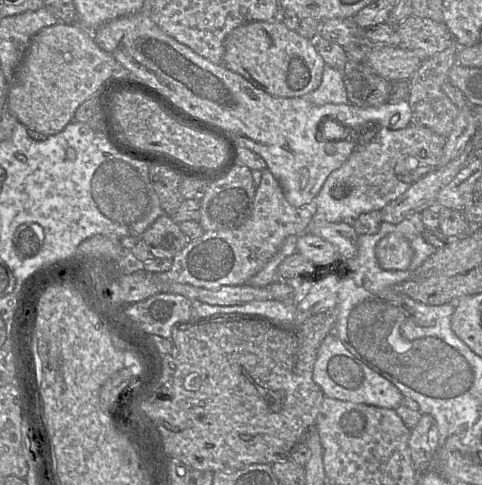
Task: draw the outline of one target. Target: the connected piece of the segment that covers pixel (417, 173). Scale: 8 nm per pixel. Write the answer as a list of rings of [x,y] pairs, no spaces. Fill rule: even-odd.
[[[410,124],[400,130],[386,127],[372,127],[375,135],[365,144],[355,149],[339,168],[334,170],[324,182],[315,198],[316,211],[313,219],[328,222],[354,220],[360,214],[381,210],[400,197],[413,183],[439,167],[447,139],[433,130]],[[416,157],[418,166],[404,175],[395,173],[399,159]]]

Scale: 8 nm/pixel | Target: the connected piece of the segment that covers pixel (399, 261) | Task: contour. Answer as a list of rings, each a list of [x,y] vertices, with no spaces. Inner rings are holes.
[[[421,213],[406,217],[396,225],[396,230],[382,238],[375,253],[380,267],[386,271],[407,270],[413,258],[410,240],[422,234],[424,229]]]

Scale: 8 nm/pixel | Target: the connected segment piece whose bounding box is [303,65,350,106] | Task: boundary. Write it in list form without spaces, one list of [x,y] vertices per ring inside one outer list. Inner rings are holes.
[[[325,65],[323,75],[322,75],[322,82],[319,85],[319,87],[314,90],[312,93],[310,93],[307,97],[307,99],[315,104],[315,105],[324,105],[324,104],[347,104],[350,103],[347,96],[346,87],[344,84],[344,77],[341,70],[332,68],[328,65]]]

